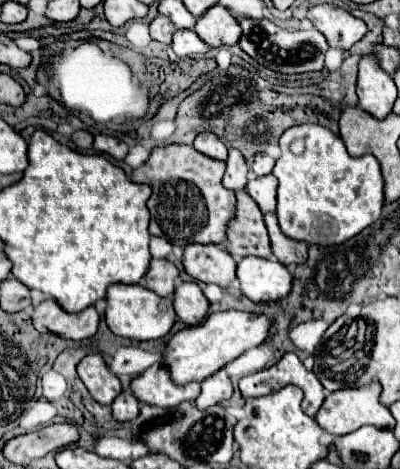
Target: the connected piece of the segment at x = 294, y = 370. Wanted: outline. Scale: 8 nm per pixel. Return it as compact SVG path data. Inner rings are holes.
M286 352L274 366L264 368L260 372L254 372L250 376L244 376L240 380L240 390L246 398L264 396L270 392L278 392L280 388L296 384L304 390L304 402L302 410L308 416L316 416L318 408L324 402L324 386L316 378L312 370L306 370L300 358L294 352Z

